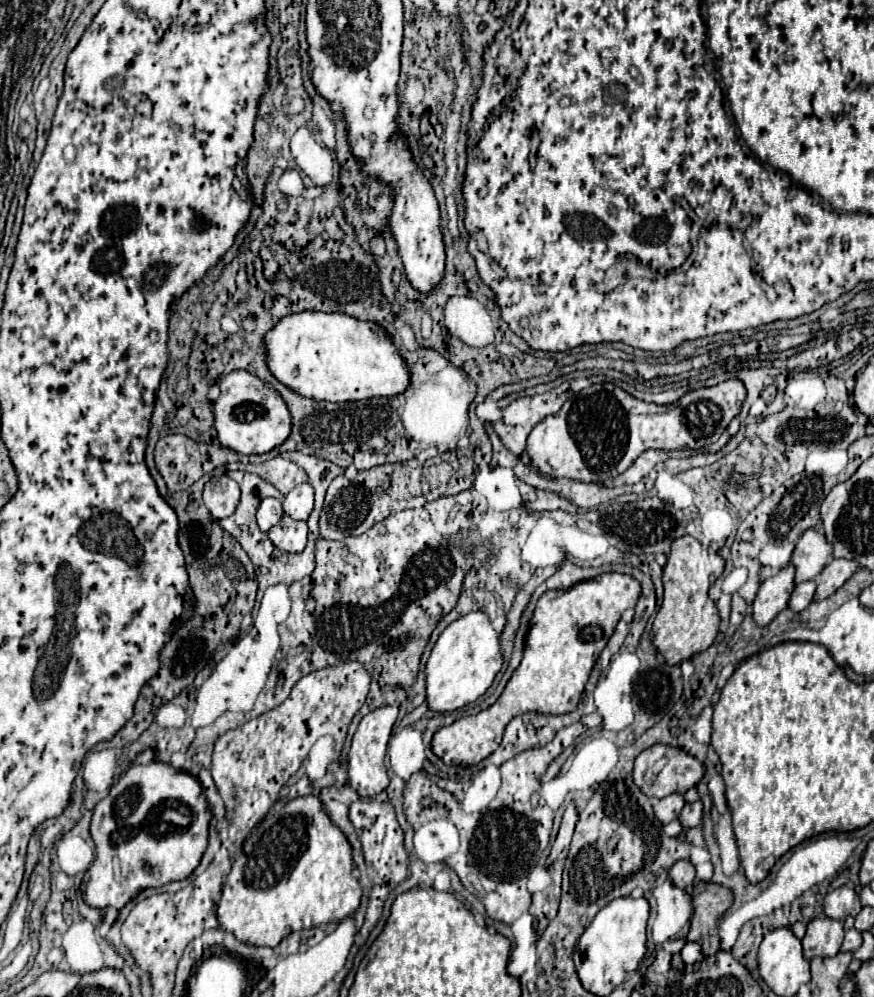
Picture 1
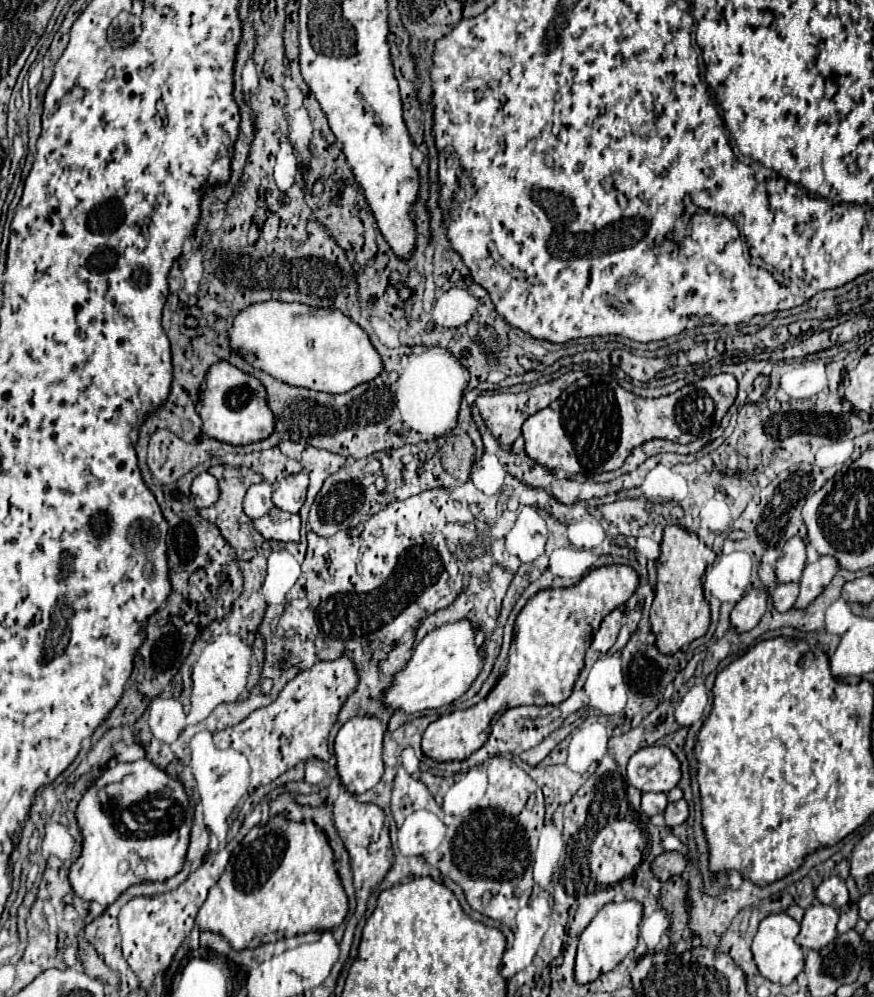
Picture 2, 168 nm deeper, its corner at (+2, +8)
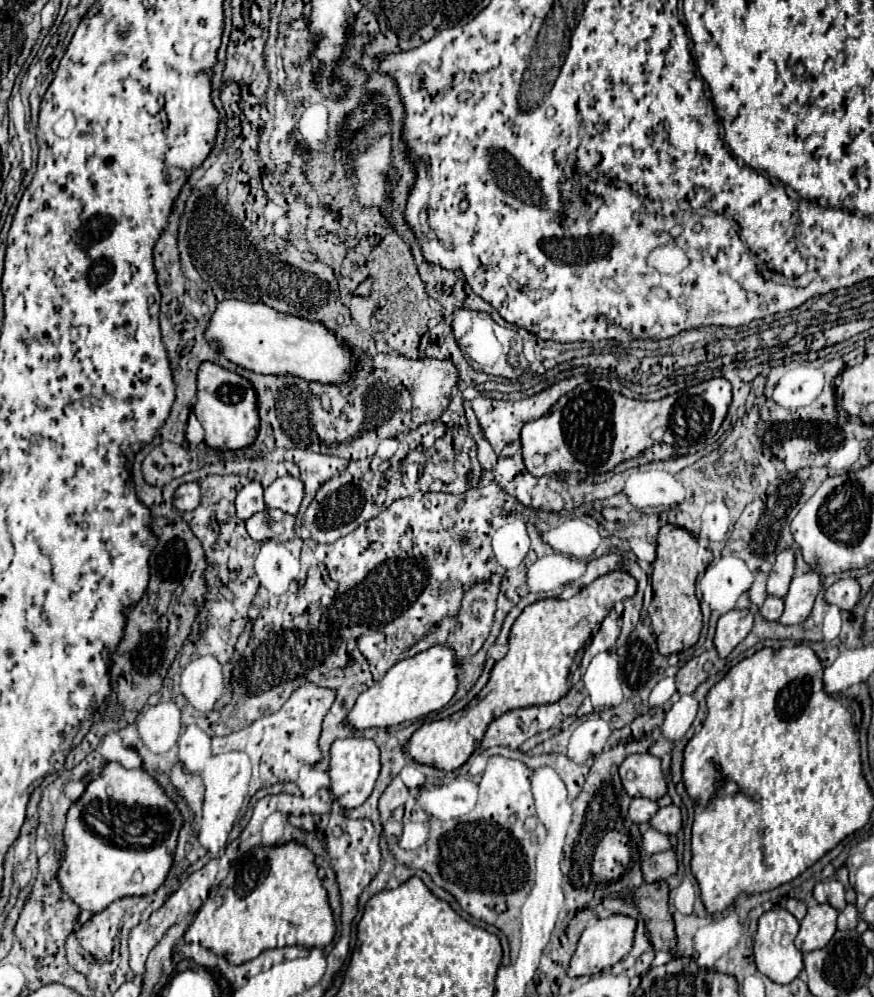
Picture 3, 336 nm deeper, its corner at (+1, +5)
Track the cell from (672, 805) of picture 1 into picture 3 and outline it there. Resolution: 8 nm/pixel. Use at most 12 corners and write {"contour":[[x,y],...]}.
{"contour":[[633,798],[629,818],[635,824],[649,822],[657,802]]}

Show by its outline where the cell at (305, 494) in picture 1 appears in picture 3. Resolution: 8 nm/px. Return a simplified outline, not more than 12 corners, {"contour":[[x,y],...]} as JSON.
{"contour":[[283,476],[265,488],[267,508],[297,514],[303,482]]}

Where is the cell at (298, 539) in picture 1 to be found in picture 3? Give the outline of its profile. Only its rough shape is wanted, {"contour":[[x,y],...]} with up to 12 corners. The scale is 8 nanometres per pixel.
{"contour":[[261,510],[245,520],[253,540],[289,540],[295,516]]}

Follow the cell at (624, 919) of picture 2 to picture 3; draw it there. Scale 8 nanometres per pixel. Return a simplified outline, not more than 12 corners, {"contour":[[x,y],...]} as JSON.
{"contour":[[633,918],[593,920],[567,974],[593,976],[633,946]]}

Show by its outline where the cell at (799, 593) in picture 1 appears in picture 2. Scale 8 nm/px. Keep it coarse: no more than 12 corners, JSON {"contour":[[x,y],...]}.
{"contour":[[780,583],[772,593],[782,613],[798,599],[798,583]]}

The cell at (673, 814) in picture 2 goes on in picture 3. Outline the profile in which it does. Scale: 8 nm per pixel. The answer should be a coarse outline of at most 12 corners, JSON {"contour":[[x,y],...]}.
{"contour":[[677,806],[659,808],[651,828],[675,834],[681,828]]}

